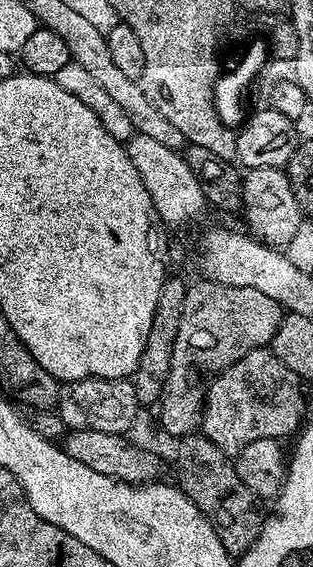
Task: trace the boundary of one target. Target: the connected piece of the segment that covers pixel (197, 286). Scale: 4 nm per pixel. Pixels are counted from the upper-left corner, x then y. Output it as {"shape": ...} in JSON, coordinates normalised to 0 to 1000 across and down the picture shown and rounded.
{"shape":[[[610,496],[597,503],[575,586],[562,586],[562,614],[550,614],[550,642],[498,711],[508,748],[562,769],[623,764],[636,750],[649,711],[620,709],[620,695],[607,690],[607,681],[633,674],[633,653],[693,663],[792,621],[859,612],[907,559],[895,534],[869,529],[869,522],[843,522],[843,515],[818,515],[818,508],[700,504],[693,497],[642,496]]]}

